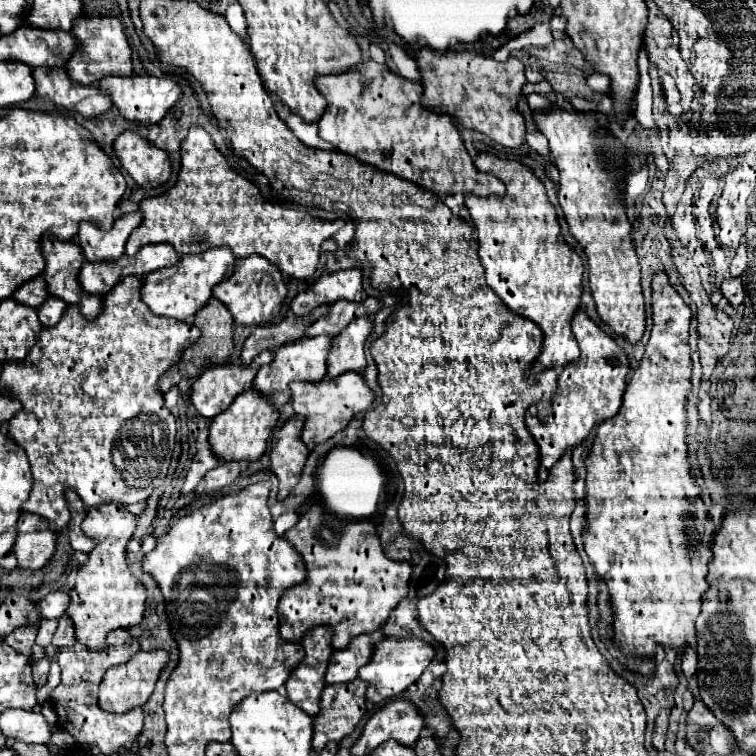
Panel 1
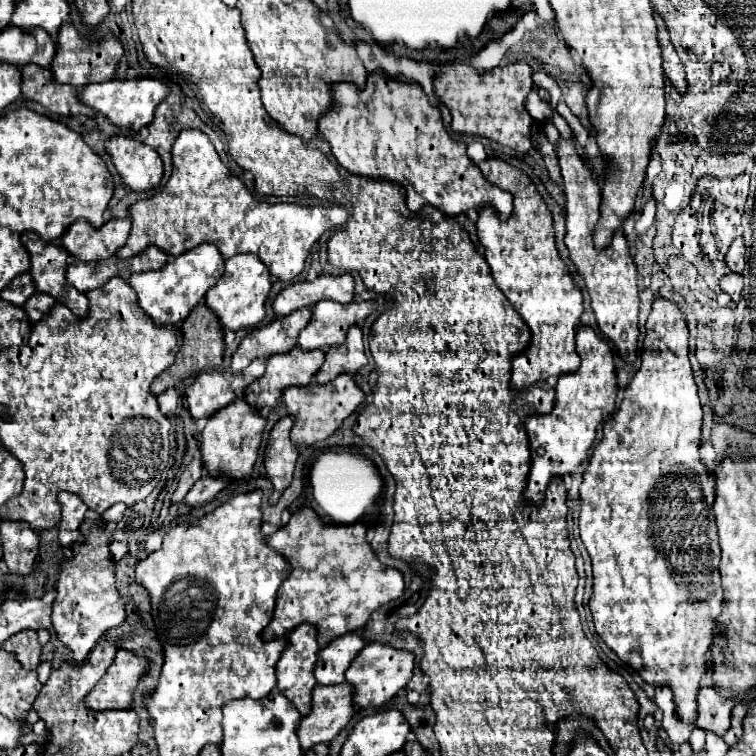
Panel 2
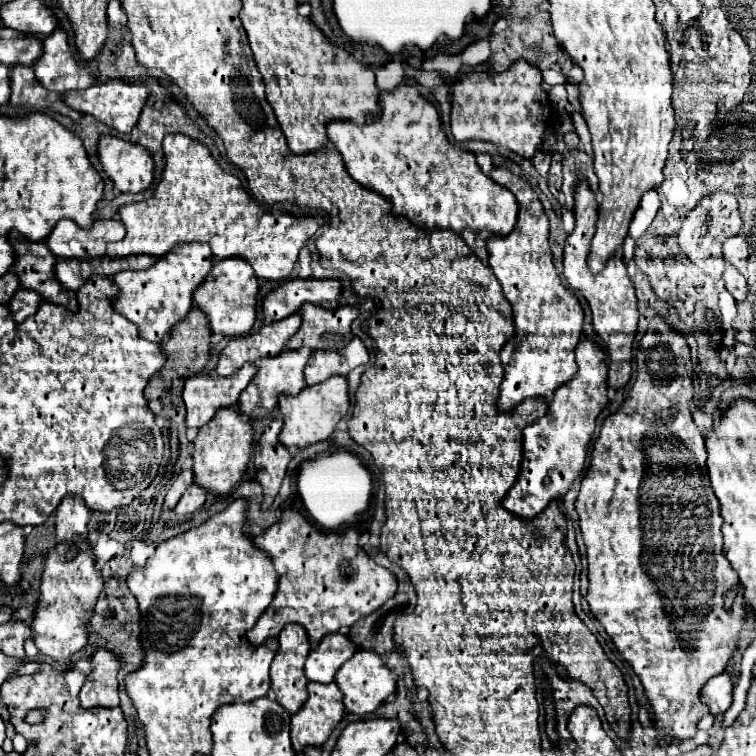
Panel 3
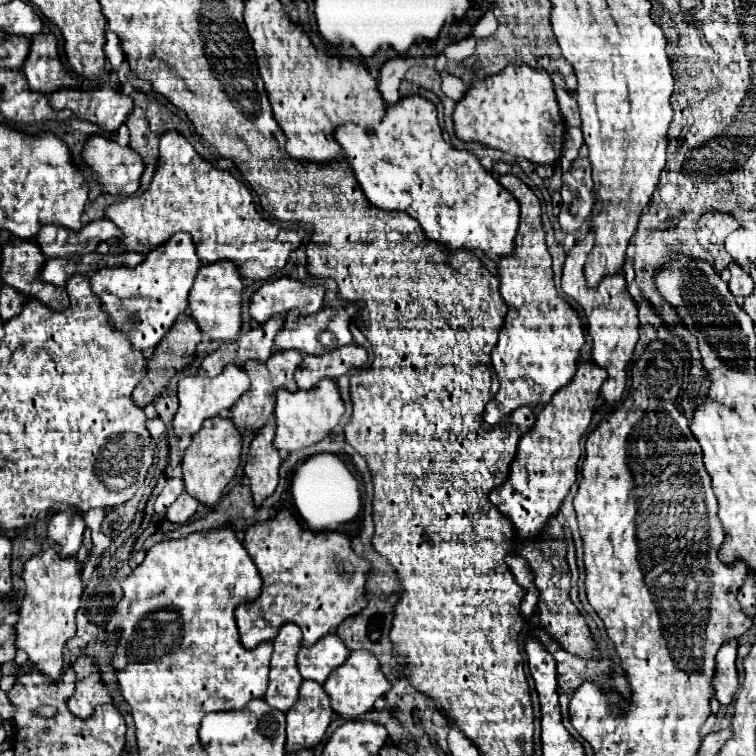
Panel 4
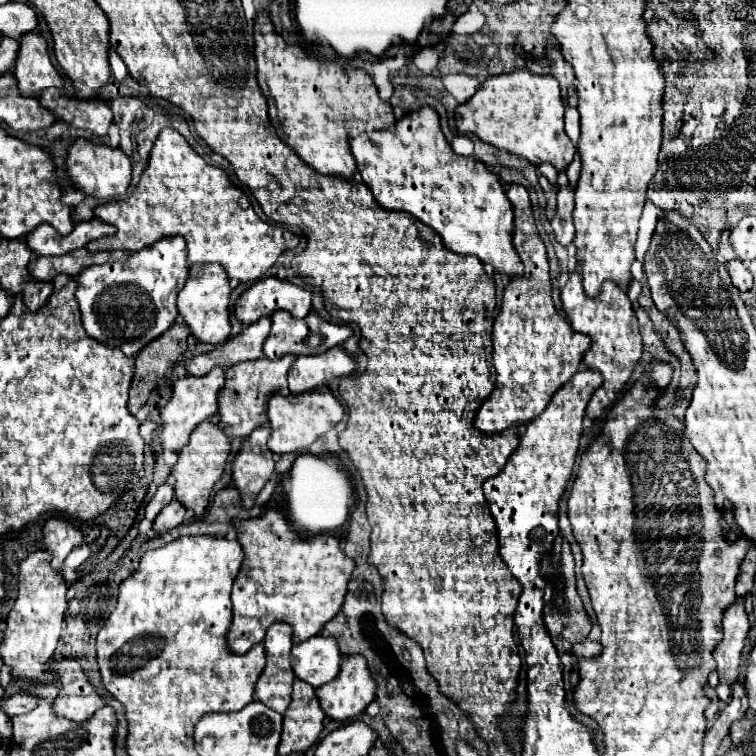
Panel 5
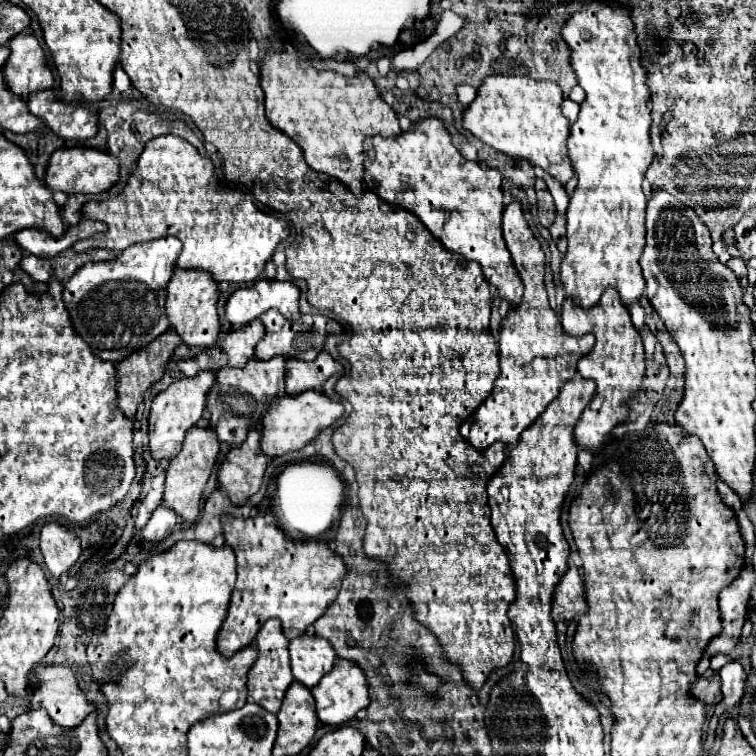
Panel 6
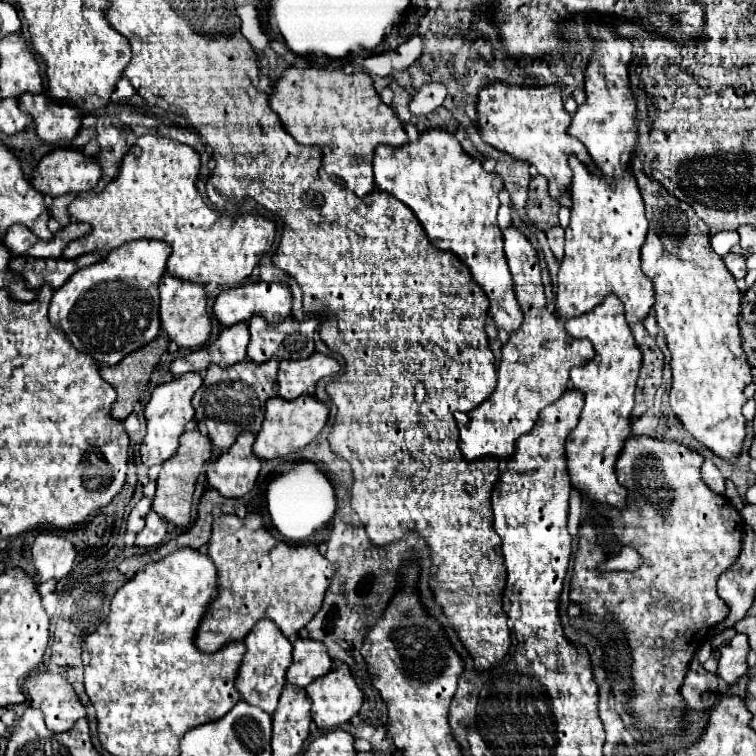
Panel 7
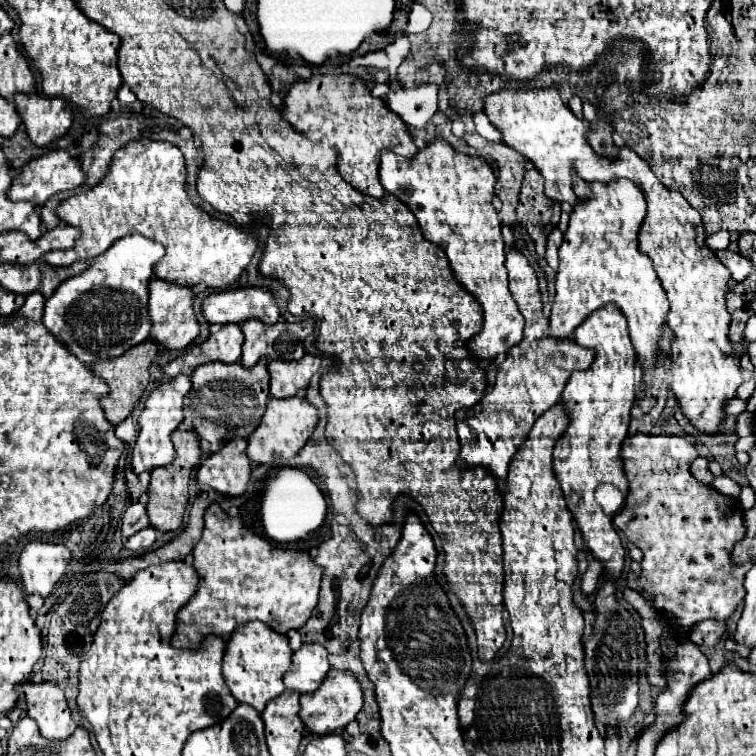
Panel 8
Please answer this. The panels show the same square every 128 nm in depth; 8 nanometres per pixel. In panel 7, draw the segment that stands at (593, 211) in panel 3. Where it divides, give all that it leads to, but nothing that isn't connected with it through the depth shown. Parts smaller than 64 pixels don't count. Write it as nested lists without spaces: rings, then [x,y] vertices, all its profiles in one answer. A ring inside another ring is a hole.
[[[608,296],[588,314],[564,322],[574,338],[588,338],[594,344],[596,356],[580,368],[570,370],[572,386],[586,396],[578,426],[566,438],[566,458],[572,484],[588,500],[606,500],[606,494],[624,492],[616,480],[614,464],[630,436],[630,412],[634,408],[634,388],[642,366],[642,352],[634,342],[630,326],[624,318],[624,306],[616,296]]]

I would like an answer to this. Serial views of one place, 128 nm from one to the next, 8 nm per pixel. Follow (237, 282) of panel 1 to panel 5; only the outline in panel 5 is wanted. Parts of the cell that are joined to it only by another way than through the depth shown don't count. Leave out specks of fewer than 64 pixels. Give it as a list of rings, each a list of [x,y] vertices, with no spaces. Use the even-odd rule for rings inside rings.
[[[192,264],[188,284],[178,294],[180,318],[192,334],[206,344],[220,344],[230,336],[230,278],[220,264]]]

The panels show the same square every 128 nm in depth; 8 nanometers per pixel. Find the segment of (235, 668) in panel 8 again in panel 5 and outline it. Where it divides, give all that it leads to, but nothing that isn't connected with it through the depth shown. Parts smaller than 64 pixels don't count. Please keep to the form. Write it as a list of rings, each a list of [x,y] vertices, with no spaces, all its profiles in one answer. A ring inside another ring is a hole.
[[[282,622],[272,624],[268,628],[264,646],[266,646],[266,668],[256,684],[256,698],[282,714],[290,706],[294,682],[294,672],[290,666],[292,626]]]

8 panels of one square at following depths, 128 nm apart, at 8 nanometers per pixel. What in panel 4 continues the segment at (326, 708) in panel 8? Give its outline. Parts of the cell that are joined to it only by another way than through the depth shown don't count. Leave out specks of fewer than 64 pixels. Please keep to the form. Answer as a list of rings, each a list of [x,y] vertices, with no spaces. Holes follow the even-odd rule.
[[[356,650],[350,654],[350,658],[344,662],[344,666],[338,666],[332,672],[332,676],[324,682],[324,688],[330,696],[330,702],[332,702],[332,708],[336,714],[340,714],[344,718],[356,718],[356,716],[370,712],[374,708],[374,702],[380,696],[384,696],[392,686],[386,680],[386,676],[382,674],[378,658],[368,650]]]

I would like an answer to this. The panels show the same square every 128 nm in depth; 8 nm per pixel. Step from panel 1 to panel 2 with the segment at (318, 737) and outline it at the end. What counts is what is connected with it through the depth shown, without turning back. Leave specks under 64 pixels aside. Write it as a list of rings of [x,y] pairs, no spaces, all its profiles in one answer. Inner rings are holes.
[[[348,682],[322,686],[318,684],[312,692],[312,712],[300,722],[300,744],[302,750],[310,750],[316,744],[332,742],[338,732],[354,716],[352,702],[354,688]]]

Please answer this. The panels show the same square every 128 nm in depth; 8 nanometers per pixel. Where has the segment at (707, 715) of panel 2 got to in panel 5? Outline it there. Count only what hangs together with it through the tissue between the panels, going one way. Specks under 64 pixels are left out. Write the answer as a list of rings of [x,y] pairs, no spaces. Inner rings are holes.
[[[738,598],[726,614],[724,614],[724,638],[718,642],[714,650],[714,658],[718,664],[718,676],[720,684],[716,688],[716,694],[722,702],[730,702],[732,698],[732,684],[736,684],[738,668],[740,668],[740,652],[744,648],[744,638],[748,634],[748,616],[744,612],[744,600]]]

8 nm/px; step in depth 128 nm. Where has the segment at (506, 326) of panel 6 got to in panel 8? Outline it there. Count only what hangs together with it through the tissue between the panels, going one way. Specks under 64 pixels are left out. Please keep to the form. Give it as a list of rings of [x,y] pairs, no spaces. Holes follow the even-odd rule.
[[[512,248],[506,254],[506,268],[510,278],[510,292],[526,318],[524,338],[520,344],[508,350],[506,360],[498,366],[494,386],[486,396],[468,410],[456,410],[456,430],[460,438],[460,468],[484,466],[498,480],[506,478],[508,464],[538,416],[550,410],[562,396],[562,390],[574,370],[586,370],[594,360],[594,350],[576,344],[572,338],[554,338],[548,332],[548,318],[542,314],[542,300],[538,290],[538,278],[526,256]]]

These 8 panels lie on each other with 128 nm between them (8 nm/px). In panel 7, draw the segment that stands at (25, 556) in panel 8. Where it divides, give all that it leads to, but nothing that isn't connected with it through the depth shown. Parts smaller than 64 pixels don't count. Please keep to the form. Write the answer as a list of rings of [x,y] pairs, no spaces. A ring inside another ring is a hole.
[[[38,534],[32,546],[32,558],[42,582],[62,580],[74,566],[76,550],[70,540],[56,534]]]

